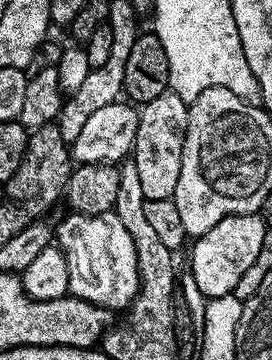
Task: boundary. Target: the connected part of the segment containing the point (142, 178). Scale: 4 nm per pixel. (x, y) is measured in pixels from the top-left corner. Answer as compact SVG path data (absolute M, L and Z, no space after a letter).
M166 92L144 103L139 110L139 128L131 151L131 161L139 168L139 181L145 200L167 200L179 184L179 168L183 164L183 144L187 136L189 108L177 94Z

